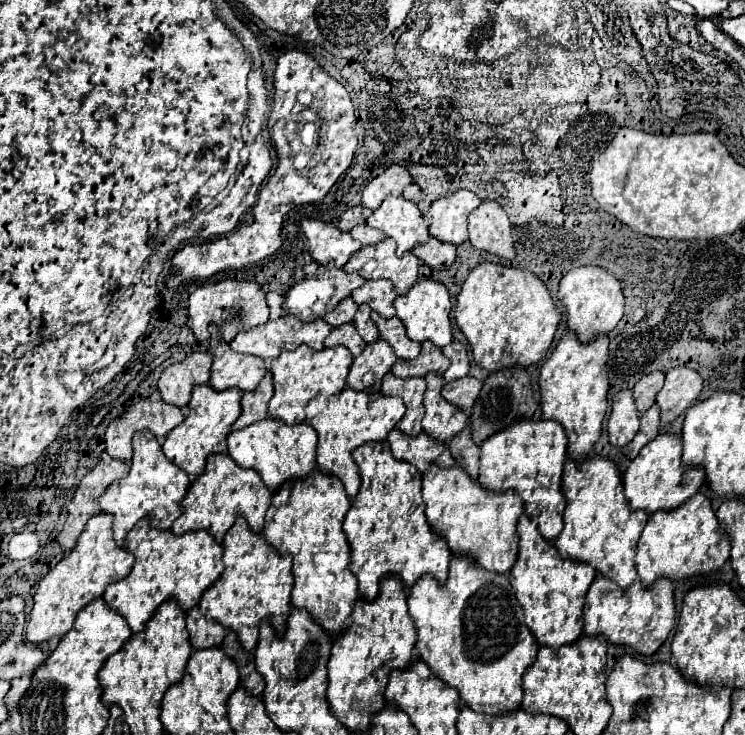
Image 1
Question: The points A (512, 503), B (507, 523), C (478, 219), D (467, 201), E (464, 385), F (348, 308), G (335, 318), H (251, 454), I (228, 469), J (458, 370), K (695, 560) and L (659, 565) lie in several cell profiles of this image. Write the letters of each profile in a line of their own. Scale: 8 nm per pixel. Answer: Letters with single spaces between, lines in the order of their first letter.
A B
C
D
E
F G
H
I
J
K L

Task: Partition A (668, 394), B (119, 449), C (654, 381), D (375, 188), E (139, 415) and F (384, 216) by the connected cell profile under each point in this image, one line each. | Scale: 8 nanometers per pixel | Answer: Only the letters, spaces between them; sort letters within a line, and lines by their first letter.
A
B E
C
D
F

